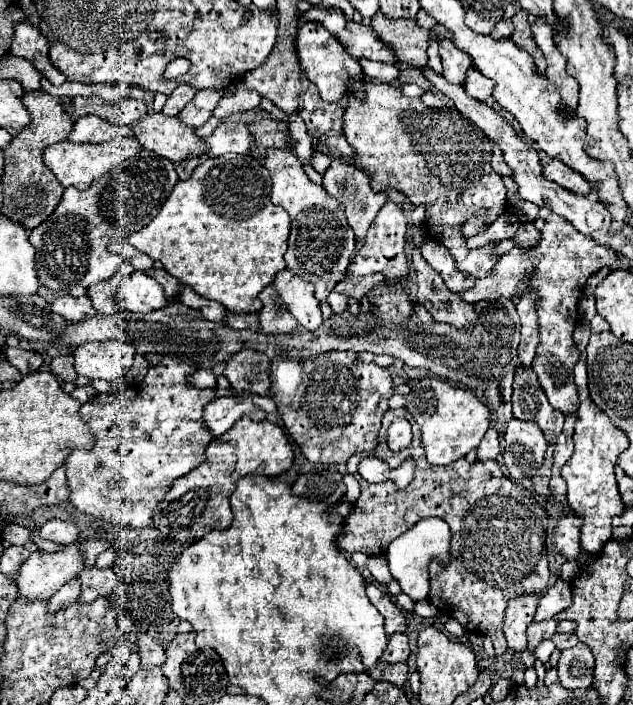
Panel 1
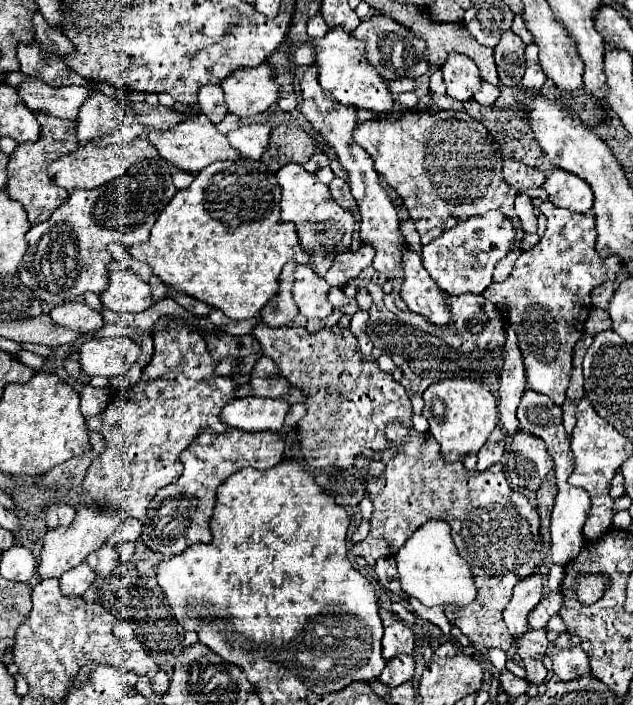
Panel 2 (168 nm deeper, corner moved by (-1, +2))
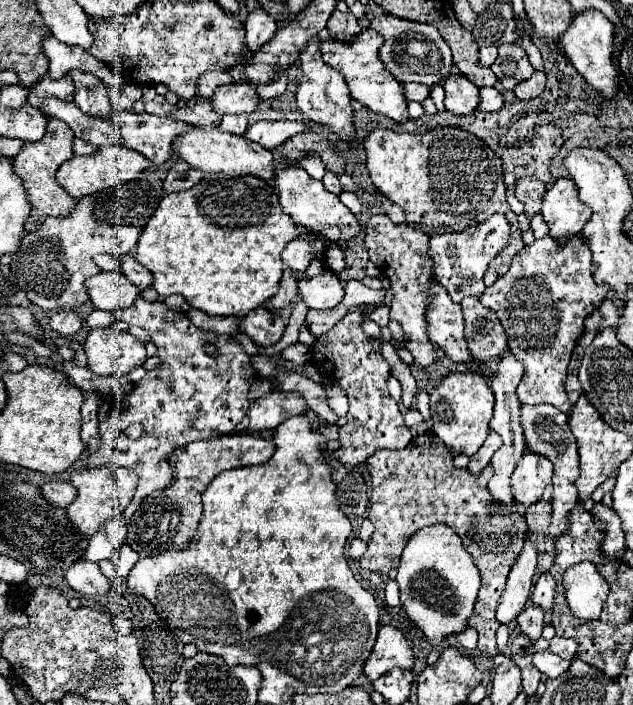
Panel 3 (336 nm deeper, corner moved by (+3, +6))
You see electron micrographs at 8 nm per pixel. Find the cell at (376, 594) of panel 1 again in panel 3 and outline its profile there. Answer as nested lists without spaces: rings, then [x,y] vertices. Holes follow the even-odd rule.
[[[382,625],[378,631],[376,645],[370,653],[370,659],[366,659],[366,663],[364,663],[364,675],[370,681],[376,681],[380,675],[384,675],[396,667],[412,669],[414,653],[400,629]]]

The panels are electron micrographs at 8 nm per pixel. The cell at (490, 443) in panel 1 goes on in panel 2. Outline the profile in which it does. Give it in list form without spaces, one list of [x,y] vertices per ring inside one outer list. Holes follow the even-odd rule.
[[[496,427],[496,429],[490,433],[488,441],[484,443],[484,447],[478,451],[478,465],[476,465],[476,469],[478,469],[478,471],[488,469],[490,465],[498,463],[502,455],[504,455],[504,435],[502,435],[500,427]]]

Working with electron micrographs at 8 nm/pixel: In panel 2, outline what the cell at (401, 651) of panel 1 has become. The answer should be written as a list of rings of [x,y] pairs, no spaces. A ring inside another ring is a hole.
[[[398,653],[396,657],[392,657],[386,663],[386,667],[384,667],[384,671],[382,671],[382,675],[378,679],[382,683],[390,685],[390,687],[396,687],[400,683],[410,681],[412,675],[414,675],[414,659],[412,659],[412,655]]]

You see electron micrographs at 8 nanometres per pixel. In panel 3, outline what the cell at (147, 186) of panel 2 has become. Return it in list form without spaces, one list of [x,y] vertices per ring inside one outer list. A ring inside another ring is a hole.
[[[142,171],[140,179],[136,181],[82,197],[70,217],[46,217],[38,231],[26,233],[18,251],[12,253],[10,269],[18,279],[18,287],[28,295],[28,299],[48,311],[84,305],[88,301],[84,281],[100,273],[100,267],[94,265],[94,255],[108,253],[114,259],[120,259],[132,251],[146,221],[166,195],[160,177],[160,171]]]

